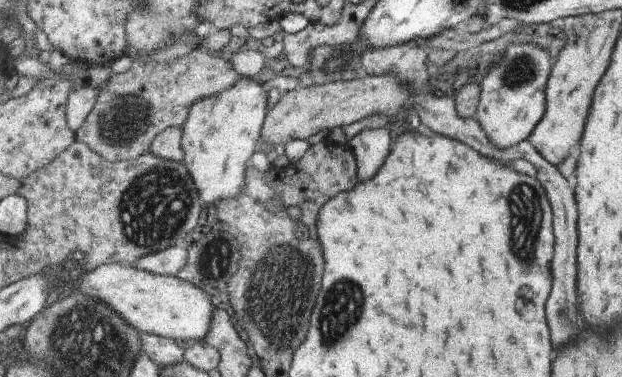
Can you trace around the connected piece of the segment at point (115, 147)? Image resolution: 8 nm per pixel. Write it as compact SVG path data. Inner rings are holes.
M195 48L189 56L167 64L133 61L126 73L113 74L108 85L103 88L96 106L76 132L76 141L87 144L109 161L140 158L148 153L161 132L173 126L184 128L193 106L199 100L228 90L241 80L261 82L258 74L243 76L233 68L230 59L213 56L202 48Z

